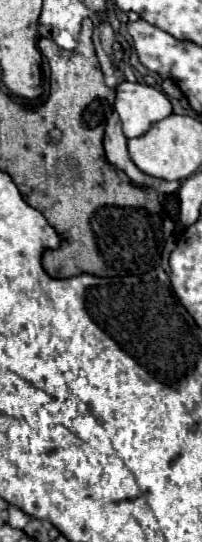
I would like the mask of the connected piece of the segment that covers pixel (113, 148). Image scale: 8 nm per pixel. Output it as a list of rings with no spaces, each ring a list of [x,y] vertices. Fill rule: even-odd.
[[[112,114],[106,124],[106,134],[104,134],[104,150],[106,150],[106,158],[110,160],[110,164],[120,168],[122,172],[126,172],[126,176],[138,186],[150,186],[150,188],[156,188],[166,194],[174,192],[174,182],[166,182],[166,180],[158,180],[154,176],[148,176],[132,162],[132,158],[128,156],[126,140],[128,138],[122,132],[118,114]]]

